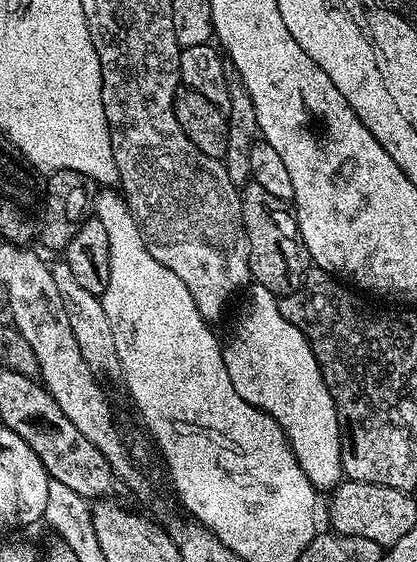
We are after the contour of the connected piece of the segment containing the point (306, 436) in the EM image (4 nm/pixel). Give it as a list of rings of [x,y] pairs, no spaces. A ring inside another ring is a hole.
[[[253,284],[252,298],[248,301],[248,310],[244,313],[244,318],[240,321],[240,326],[236,329],[236,334],[229,339],[228,345],[223,346],[222,352],[224,355],[224,366],[226,371],[230,375],[230,383],[234,383],[234,391],[238,391],[238,395],[242,395],[242,399],[246,403],[250,403],[256,409],[260,409],[263,413],[268,413],[278,423],[278,427],[284,429],[284,434],[288,436],[288,446],[294,451],[294,455],[298,459],[298,463],[302,467],[302,471],[306,475],[306,479],[310,479],[310,483],[318,491],[332,491],[340,485],[342,478],[344,477],[344,466],[340,463],[340,456],[344,450],[342,444],[342,422],[338,411],[336,410],[336,404],[334,399],[330,395],[330,391],[326,387],[326,383],[322,379],[322,371],[320,370],[320,364],[318,359],[314,355],[314,351],[310,347],[310,343],[306,339],[306,335],[302,335],[302,331],[298,331],[298,327],[294,327],[294,323],[290,323],[280,313],[280,303],[277,294],[266,291],[266,287],[262,287],[258,284]]]

